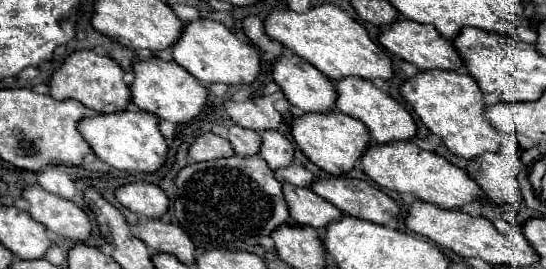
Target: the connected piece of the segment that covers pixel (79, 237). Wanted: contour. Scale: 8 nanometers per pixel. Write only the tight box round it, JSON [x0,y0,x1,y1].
[23,185,93,243]

